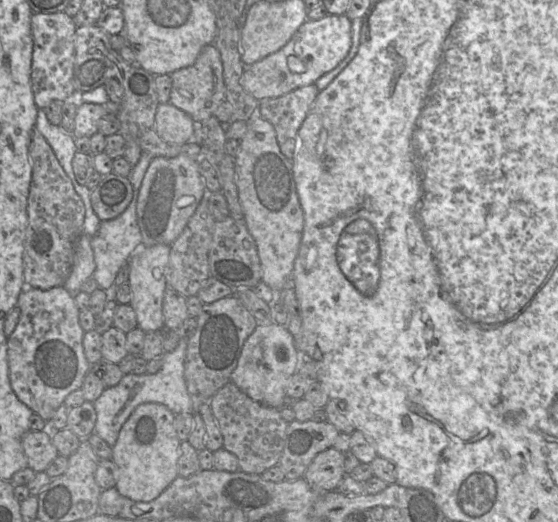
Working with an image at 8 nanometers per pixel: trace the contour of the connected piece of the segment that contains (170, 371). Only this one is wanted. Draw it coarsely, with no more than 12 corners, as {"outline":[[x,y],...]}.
{"outline":[[190,337],[163,353],[158,372],[126,374],[93,402],[94,433],[113,447],[144,403],[175,415],[206,402],[189,394],[184,361]]}

